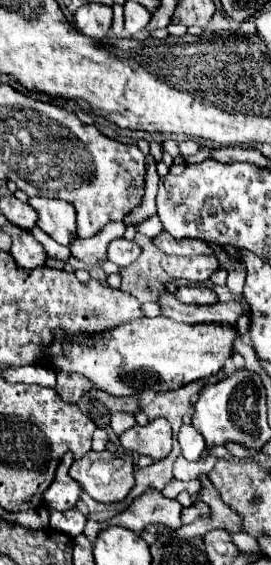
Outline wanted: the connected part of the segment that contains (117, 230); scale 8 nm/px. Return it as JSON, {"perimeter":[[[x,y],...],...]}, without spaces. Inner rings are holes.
{"perimeter":[[[116,221],[116,223],[108,223],[100,233],[96,233],[96,237],[88,237],[88,239],[78,239],[78,241],[72,241],[72,255],[82,259],[86,265],[92,265],[92,267],[98,267],[100,261],[106,259],[106,247],[112,239],[116,237],[122,237],[124,235],[124,229],[126,225],[122,221]]]}

